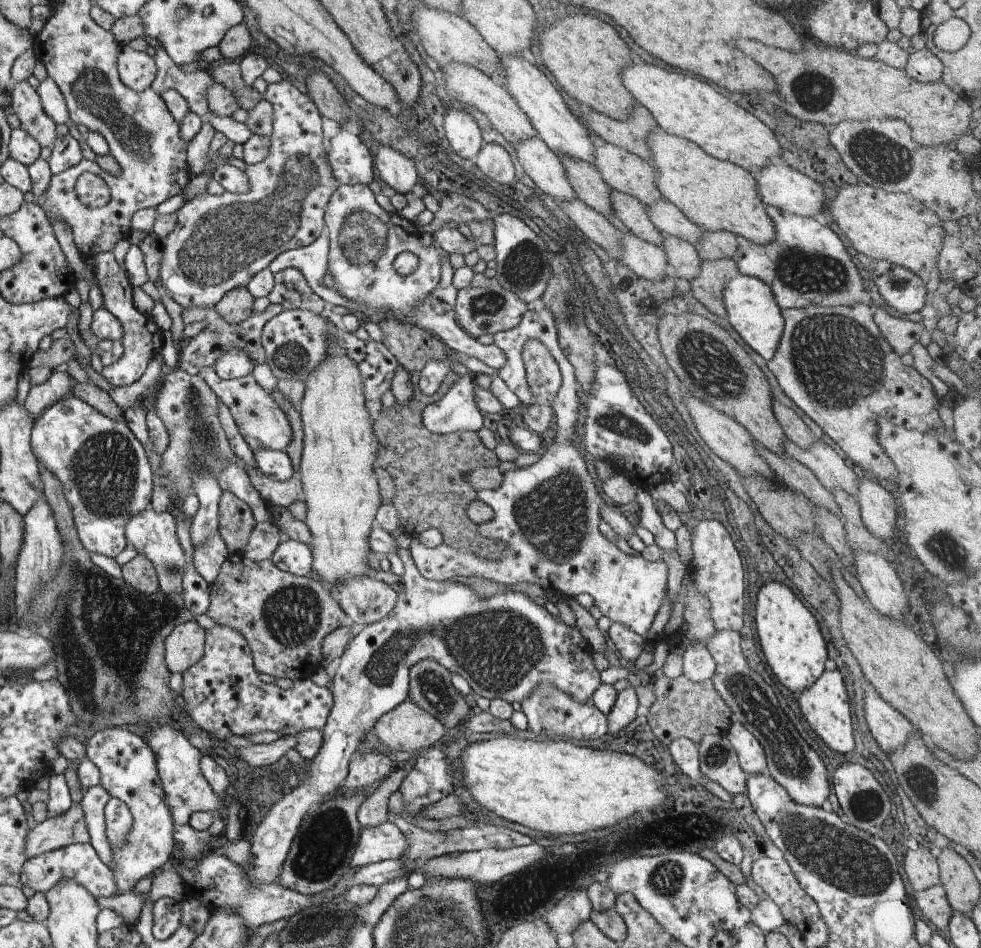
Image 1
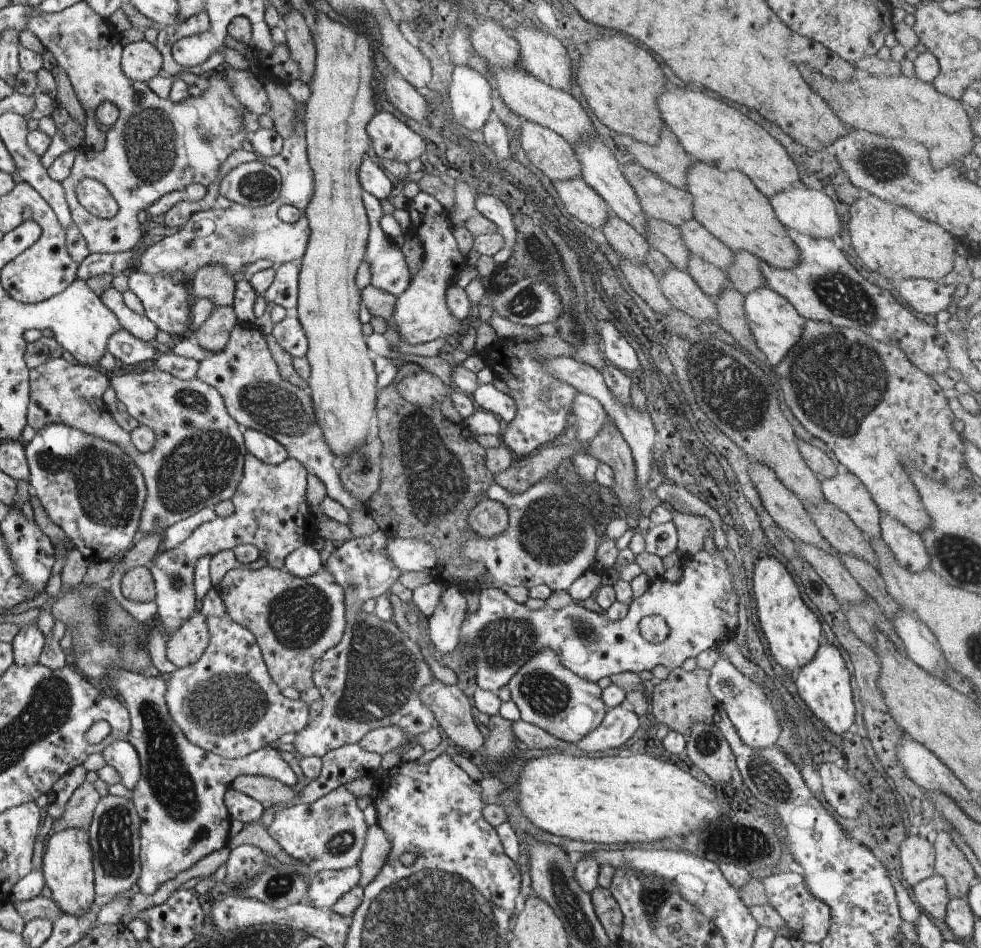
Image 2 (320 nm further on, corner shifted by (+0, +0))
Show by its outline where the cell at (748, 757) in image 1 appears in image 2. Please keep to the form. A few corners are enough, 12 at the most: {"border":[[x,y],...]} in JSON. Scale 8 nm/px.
{"border":[[722,656],[708,690],[742,742],[774,746],[783,724],[760,685]]}

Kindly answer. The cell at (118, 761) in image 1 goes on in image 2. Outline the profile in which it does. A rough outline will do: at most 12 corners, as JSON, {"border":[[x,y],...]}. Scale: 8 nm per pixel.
{"border":[[129,741],[102,753],[132,792],[141,780],[141,758]]}

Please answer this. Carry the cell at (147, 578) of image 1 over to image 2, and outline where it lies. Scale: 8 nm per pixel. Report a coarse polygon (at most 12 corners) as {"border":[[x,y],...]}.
{"border":[[148,567],[123,574],[124,598],[140,603],[157,598]]}

